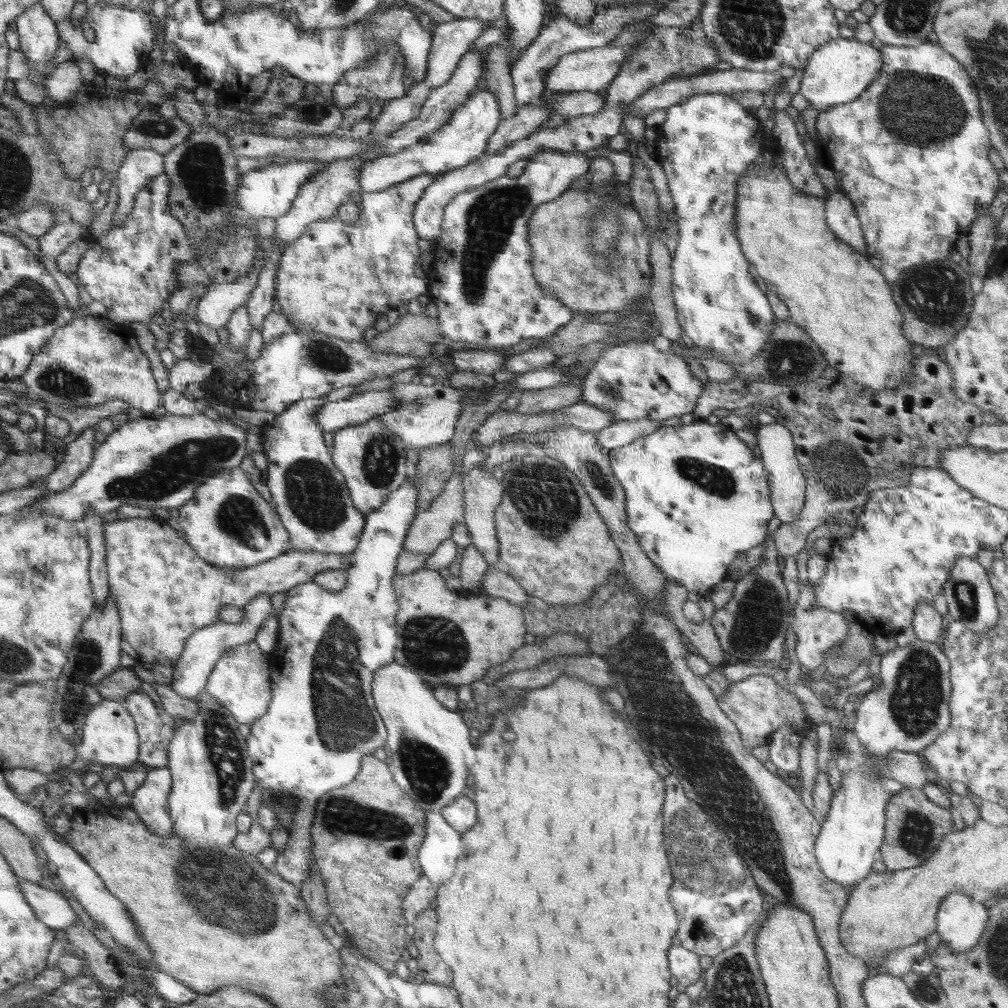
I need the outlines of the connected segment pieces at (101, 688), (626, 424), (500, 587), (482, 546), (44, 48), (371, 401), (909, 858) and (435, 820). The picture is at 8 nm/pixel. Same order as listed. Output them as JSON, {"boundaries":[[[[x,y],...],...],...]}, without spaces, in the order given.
{"boundaries":[[[[121,667],[110,677],[100,681],[95,690],[98,690],[105,700],[123,702],[131,692],[143,690],[141,687],[142,682],[131,668]]],[[[647,418],[613,421],[610,426],[598,430],[596,440],[598,440],[599,445],[602,445],[610,452],[613,448],[626,446],[628,443],[634,442],[634,440],[653,434],[663,425],[665,425],[664,422]]],[[[488,569],[482,581],[482,592],[494,598],[505,598],[520,607],[527,605],[528,593],[508,573]]],[[[479,465],[472,467],[464,478],[463,484],[463,520],[470,532],[472,546],[478,548],[484,560],[494,565],[499,560],[500,546],[499,537],[495,529],[495,512],[503,502],[504,487],[494,478],[493,473],[480,471]]],[[[36,3],[20,14],[16,19],[14,30],[19,34],[19,48],[22,49],[24,56],[28,59],[29,65],[43,74],[46,63],[54,56],[54,52],[58,49],[58,24],[44,10],[40,3]]],[[[388,391],[355,392],[341,401],[328,402],[324,410],[320,410],[319,425],[324,432],[334,434],[344,427],[362,424],[378,414],[398,409],[399,402]]],[[[904,788],[895,794],[885,808],[884,842],[879,848],[887,871],[904,870],[924,864],[941,843],[942,837],[954,831],[949,809],[934,804],[922,790]]],[[[441,811],[427,812],[427,834],[418,860],[434,886],[438,887],[452,876],[460,852],[462,838],[458,831],[447,823]]]]}

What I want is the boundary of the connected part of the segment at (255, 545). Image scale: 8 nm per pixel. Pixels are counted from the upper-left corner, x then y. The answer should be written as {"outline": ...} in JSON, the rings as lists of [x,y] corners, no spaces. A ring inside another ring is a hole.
{"outline":[[[240,467],[219,470],[202,480],[195,496],[178,508],[184,538],[200,557],[218,567],[251,567],[291,550],[289,532],[274,505],[255,489]]]}

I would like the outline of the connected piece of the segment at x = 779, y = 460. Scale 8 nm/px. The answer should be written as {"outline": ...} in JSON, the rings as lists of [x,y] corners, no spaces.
{"outline":[[[775,422],[766,425],[760,424],[756,428],[755,435],[758,448],[760,448],[762,466],[767,472],[773,516],[776,516],[782,523],[794,522],[803,511],[803,504],[807,497],[806,483],[804,482],[804,475],[795,455],[792,434],[785,426]]]}

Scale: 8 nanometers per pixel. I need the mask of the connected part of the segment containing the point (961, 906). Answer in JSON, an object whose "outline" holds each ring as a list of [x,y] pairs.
{"outline":[[[960,891],[951,892],[938,907],[936,931],[941,940],[949,944],[951,952],[961,953],[978,942],[988,917],[984,903]]]}

